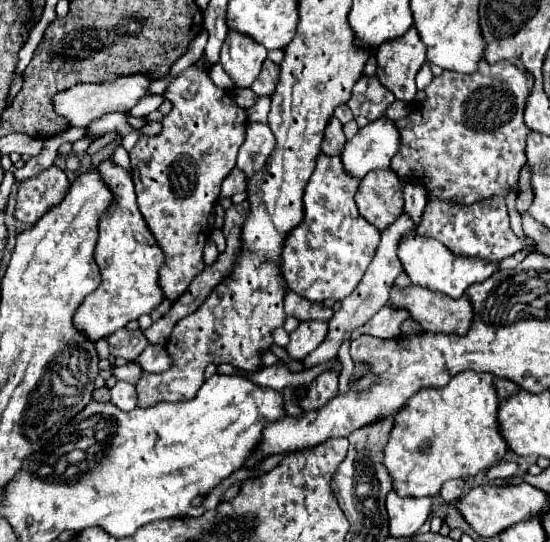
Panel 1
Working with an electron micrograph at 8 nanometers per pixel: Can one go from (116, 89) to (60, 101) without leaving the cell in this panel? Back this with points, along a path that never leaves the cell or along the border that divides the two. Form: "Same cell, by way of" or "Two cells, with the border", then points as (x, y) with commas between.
Same cell, by way of (89, 104)

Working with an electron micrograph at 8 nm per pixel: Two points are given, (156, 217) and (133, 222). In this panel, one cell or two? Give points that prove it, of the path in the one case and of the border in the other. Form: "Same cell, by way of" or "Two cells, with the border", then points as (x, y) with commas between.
Two cells, with the border (132, 174), (139, 210), (149, 225), (153, 236), (157, 239), (159, 246), (165, 251), (166, 262), (160, 269), (160, 283), (165, 297)

